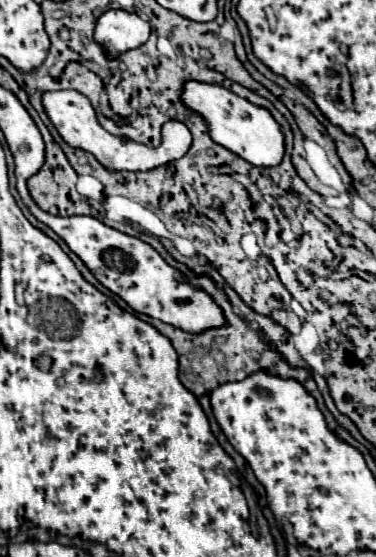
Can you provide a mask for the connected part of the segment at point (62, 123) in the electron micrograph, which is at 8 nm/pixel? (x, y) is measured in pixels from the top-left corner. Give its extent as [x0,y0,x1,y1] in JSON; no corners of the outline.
[42,90,108,167]

